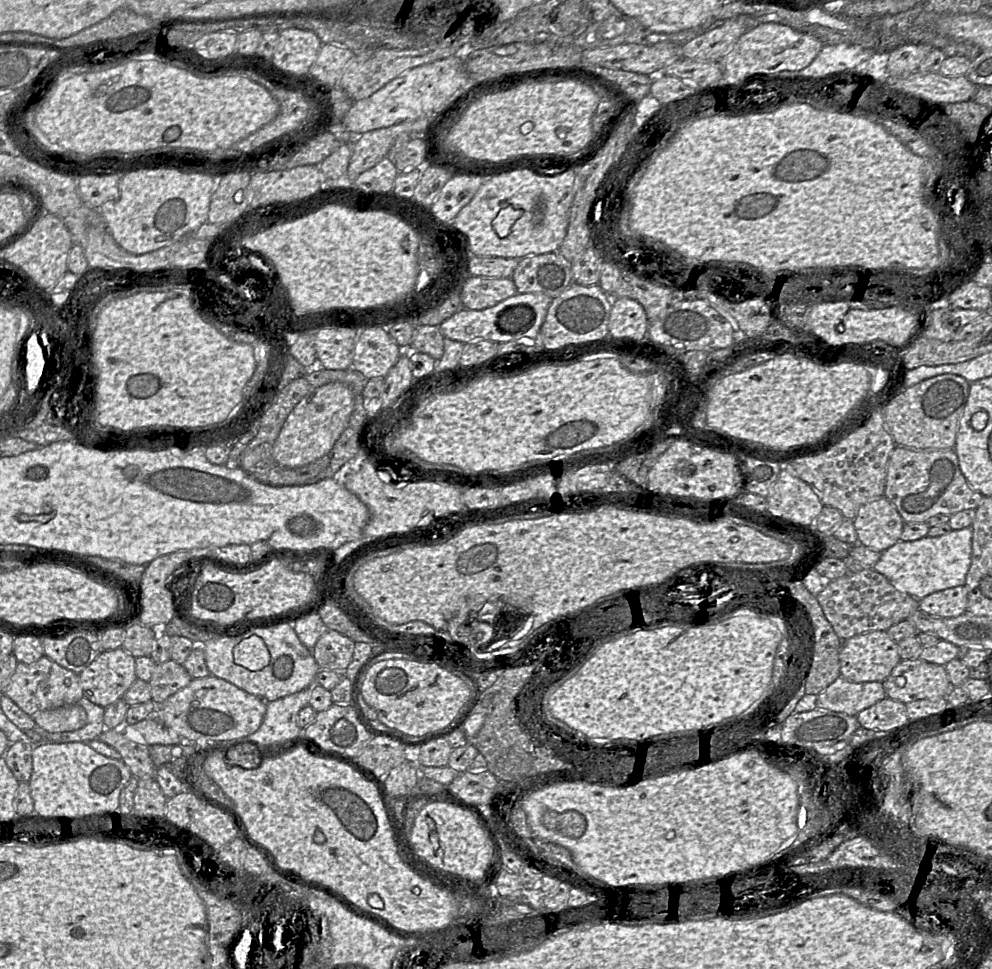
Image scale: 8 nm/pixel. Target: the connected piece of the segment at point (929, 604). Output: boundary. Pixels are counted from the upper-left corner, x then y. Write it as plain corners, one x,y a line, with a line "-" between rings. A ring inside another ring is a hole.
965,585
934,592
919,601
919,610
931,616
954,618
967,610

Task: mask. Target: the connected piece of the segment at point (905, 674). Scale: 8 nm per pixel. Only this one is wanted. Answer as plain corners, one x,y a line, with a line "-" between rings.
920,658
901,660
882,685
887,698
905,704
921,699
946,698
951,687
944,665

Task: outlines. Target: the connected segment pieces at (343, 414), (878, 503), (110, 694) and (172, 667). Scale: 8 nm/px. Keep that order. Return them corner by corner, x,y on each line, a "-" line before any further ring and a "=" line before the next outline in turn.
332,382
306,395
288,415
273,443
273,458
284,468
306,466
327,454
348,425
353,412
353,392
344,384
=
883,496
861,506
853,524
859,544
883,552
900,541
905,522
=
122,647
103,651
80,674
83,697
106,708
136,681
135,657
=
172,659
157,664
149,681
151,700
156,704
162,704
168,697
180,689
186,687
192,677
183,667

